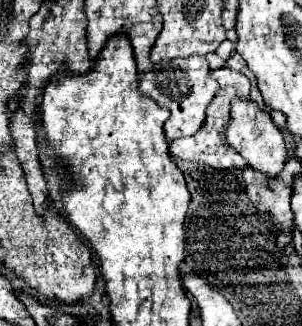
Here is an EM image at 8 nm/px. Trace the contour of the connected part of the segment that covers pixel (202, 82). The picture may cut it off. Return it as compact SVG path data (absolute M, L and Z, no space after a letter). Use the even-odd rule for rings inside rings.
M192 56L184 60L168 60L152 66L150 72L140 80L140 92L152 98L160 108L170 110L170 118L164 124L166 140L176 140L182 136L192 136L200 130L206 118L206 108L218 92L218 84L208 78L208 62L204 56Z

